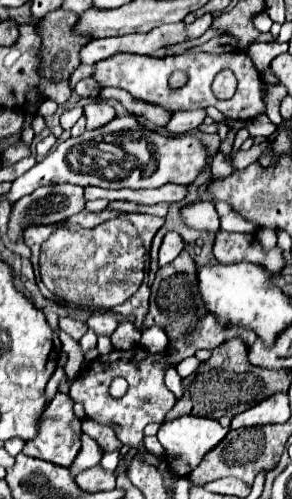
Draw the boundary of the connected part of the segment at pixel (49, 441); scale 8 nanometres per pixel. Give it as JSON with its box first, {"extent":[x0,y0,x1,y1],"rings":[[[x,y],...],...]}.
{"extent":[23,392,81,468],"rings":[[[57,392],[57,396],[51,400],[51,404],[41,414],[41,422],[37,422],[37,436],[31,438],[29,442],[25,442],[23,454],[33,456],[33,458],[41,458],[41,460],[49,460],[53,464],[61,464],[67,468],[81,448],[79,434],[81,434],[81,420],[73,414],[71,396]]]}

